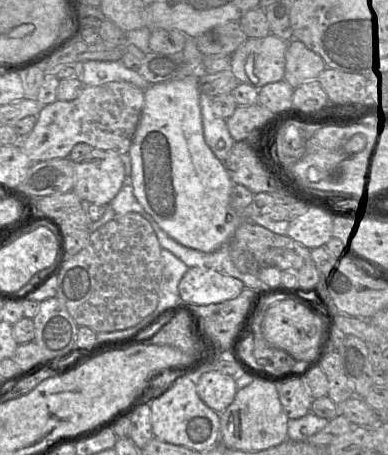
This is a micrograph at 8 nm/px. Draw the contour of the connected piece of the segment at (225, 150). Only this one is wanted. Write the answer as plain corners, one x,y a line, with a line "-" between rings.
200,93
204,139
214,155
225,162
235,141
230,135
226,119
216,116
211,107
212,97

